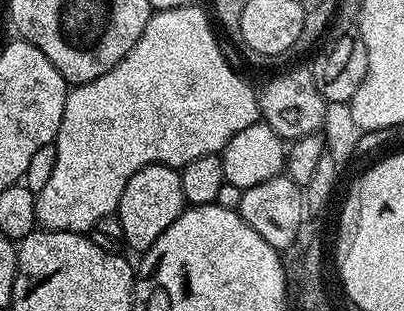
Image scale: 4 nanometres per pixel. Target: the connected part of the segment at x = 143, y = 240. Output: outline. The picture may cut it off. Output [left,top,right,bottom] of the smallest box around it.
[115,163,186,253]

